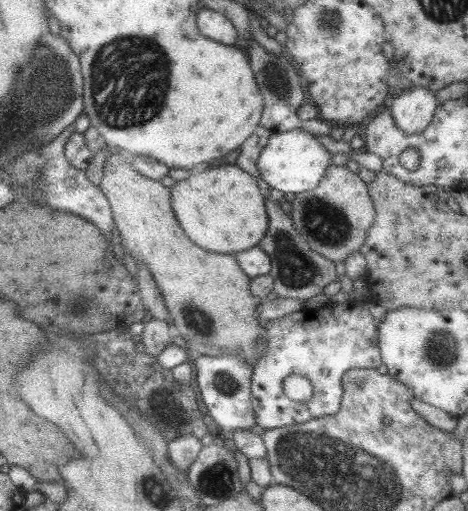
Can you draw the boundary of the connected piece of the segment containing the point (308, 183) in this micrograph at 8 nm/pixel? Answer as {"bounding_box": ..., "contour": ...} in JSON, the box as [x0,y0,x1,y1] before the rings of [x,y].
{"bounding_box":[257,129,333,197],"contour":[[[301,129],[273,132],[257,160],[257,171],[261,173],[259,182],[266,183],[271,190],[285,193],[287,197],[314,190],[325,176],[327,167],[333,165],[332,155],[311,132]]]}

